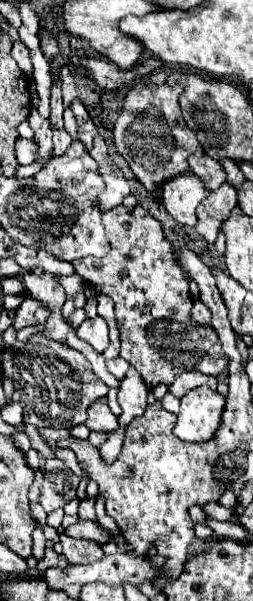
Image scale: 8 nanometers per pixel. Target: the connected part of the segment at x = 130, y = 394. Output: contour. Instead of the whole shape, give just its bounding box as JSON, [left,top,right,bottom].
[118,367,148,425]

